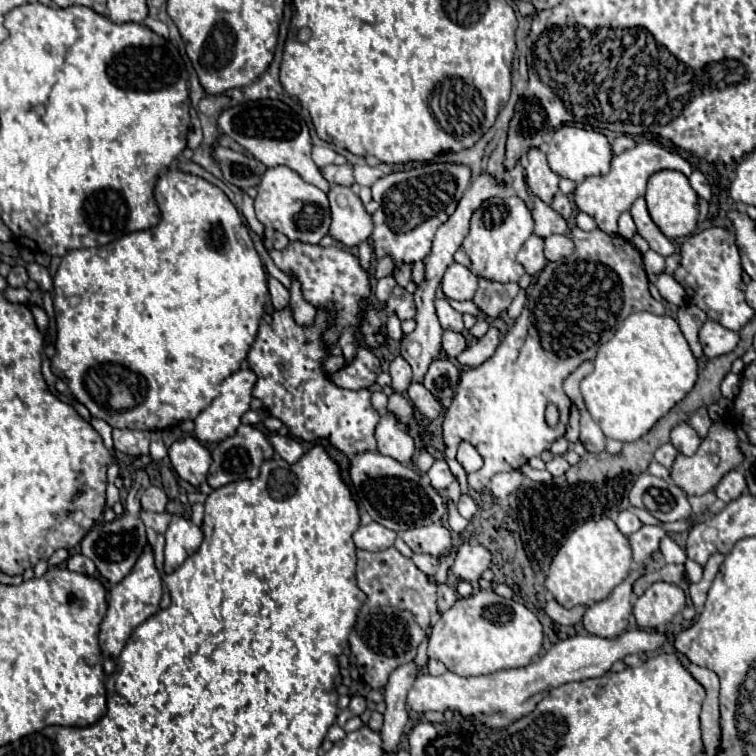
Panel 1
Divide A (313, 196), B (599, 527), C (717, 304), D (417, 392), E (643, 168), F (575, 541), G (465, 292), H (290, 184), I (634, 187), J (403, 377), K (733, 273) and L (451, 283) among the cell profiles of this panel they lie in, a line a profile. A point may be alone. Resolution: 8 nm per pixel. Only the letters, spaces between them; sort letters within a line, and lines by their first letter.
A H
B F
C K
D
E I
G L
J

